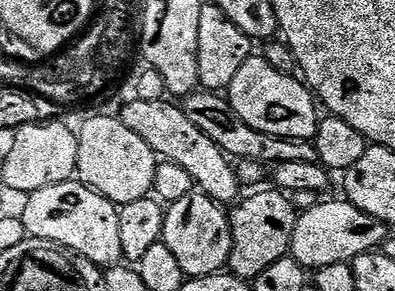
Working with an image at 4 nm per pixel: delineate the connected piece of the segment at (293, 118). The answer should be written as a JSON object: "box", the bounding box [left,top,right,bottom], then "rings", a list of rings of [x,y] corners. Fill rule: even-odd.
{"box":[228,56,321,139],"rings":[[[253,56],[238,68],[238,76],[228,85],[228,102],[258,132],[266,132],[279,138],[315,139],[316,129],[320,127],[321,115],[316,114],[318,102],[311,90],[299,77],[291,78],[278,68],[274,68],[262,56]]]}

